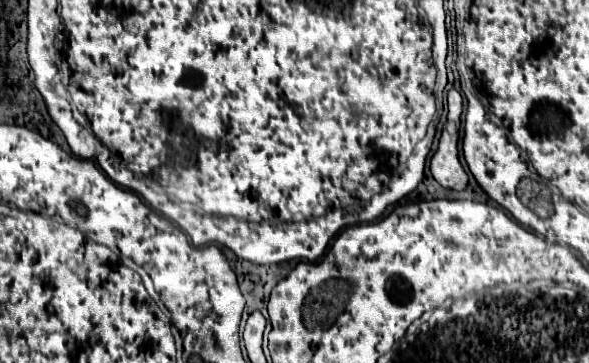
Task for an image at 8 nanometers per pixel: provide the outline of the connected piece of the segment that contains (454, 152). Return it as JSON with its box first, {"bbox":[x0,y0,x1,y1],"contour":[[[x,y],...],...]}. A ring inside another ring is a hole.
{"bbox":[431,88,467,190],"contour":[[[453,88],[447,94],[447,122],[443,126],[437,152],[431,158],[431,174],[443,186],[451,190],[465,190],[467,188],[467,174],[459,162],[459,126],[461,126],[461,112],[463,112],[463,98]]]}

